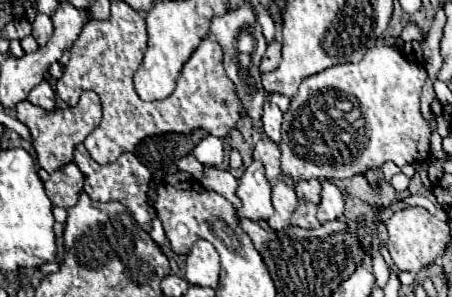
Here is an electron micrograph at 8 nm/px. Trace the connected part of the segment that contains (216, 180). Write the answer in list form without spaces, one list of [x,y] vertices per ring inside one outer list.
[[[205,167],[205,177],[201,179],[201,185],[209,191],[215,191],[219,195],[223,195],[225,199],[229,199],[233,203],[235,209],[241,207],[239,197],[237,197],[237,179],[225,171],[225,169],[215,169],[215,167]]]

